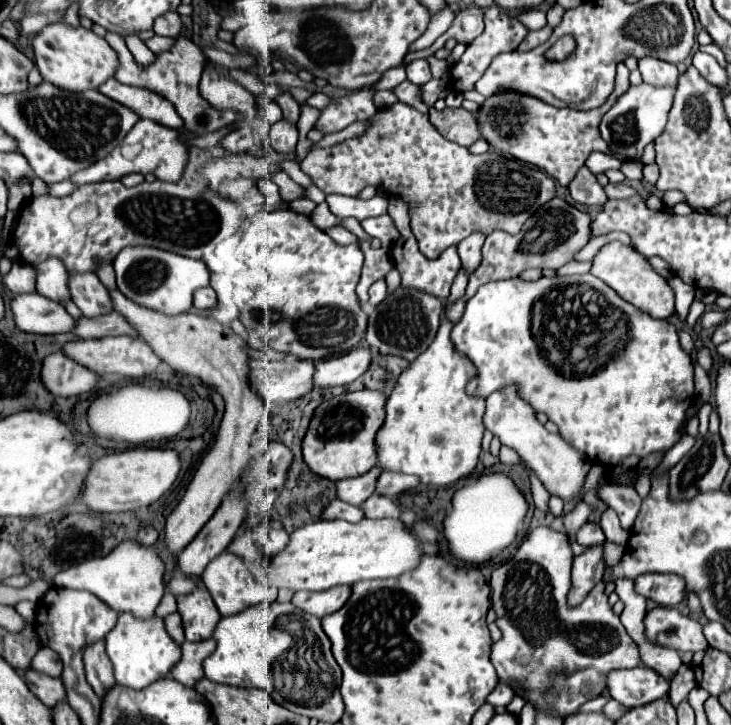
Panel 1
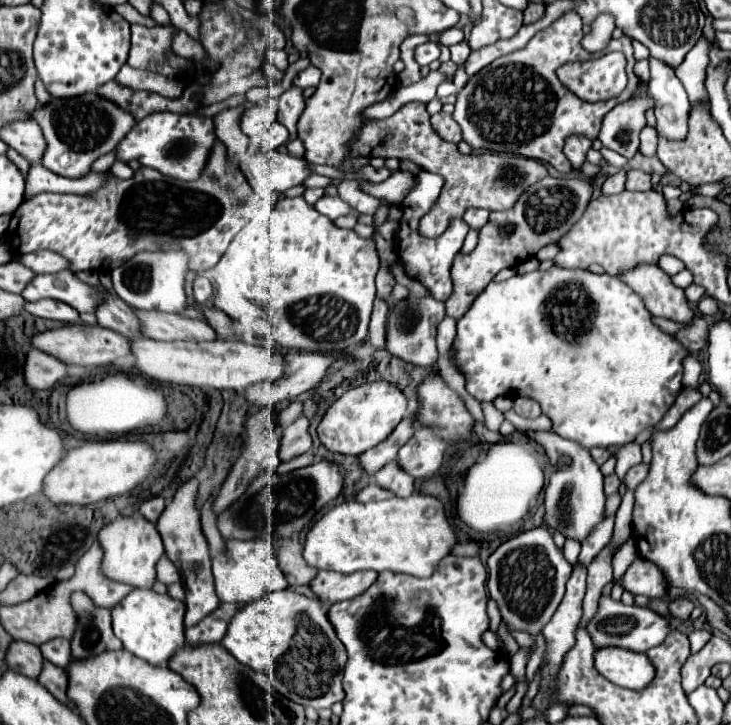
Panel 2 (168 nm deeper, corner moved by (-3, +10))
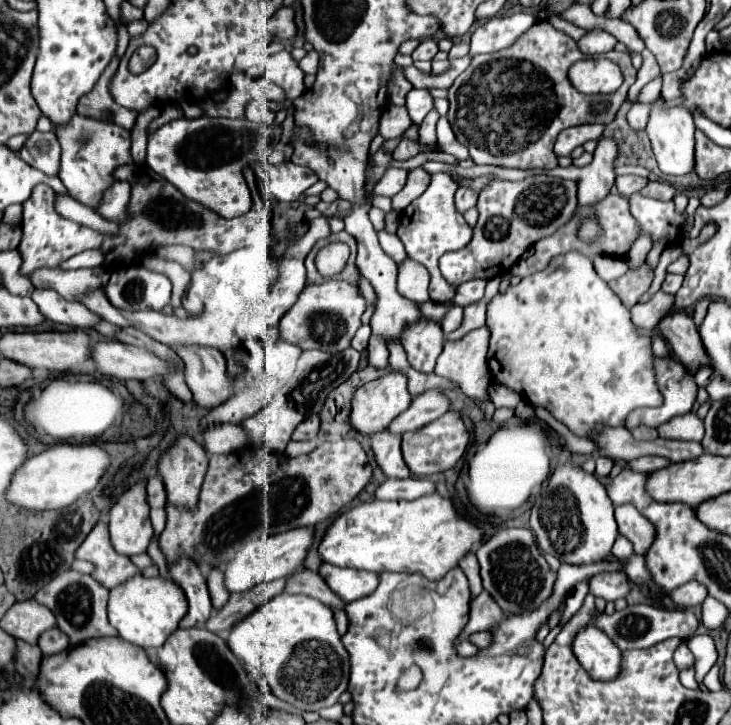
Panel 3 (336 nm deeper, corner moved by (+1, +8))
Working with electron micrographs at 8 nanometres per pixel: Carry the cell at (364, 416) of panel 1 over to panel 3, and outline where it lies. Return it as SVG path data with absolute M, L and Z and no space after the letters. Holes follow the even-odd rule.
M390 371L366 385L362 385L352 399L352 413L350 413L350 423L356 431L370 435L374 431L386 429L394 417L398 417L406 407L410 407L412 397L408 393L408 377L402 371Z

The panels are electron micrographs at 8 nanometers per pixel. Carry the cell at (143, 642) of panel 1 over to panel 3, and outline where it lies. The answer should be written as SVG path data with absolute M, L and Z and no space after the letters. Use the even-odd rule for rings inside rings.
M142 573L134 575L126 583L120 583L110 591L108 601L108 619L118 629L118 635L140 647L160 647L168 635L178 627L178 621L186 615L188 603L184 591L164 577L144 577Z

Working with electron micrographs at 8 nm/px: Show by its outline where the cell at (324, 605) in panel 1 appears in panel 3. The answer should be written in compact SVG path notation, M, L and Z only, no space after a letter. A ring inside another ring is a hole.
M328 563L320 567L320 577L346 603L374 593L380 583L378 573L360 571L360 569L342 569L342 567L334 567Z

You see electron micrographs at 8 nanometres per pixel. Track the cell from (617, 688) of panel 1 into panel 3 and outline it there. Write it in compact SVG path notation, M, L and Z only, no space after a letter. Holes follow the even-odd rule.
M592 623L578 631L578 637L572 641L572 653L578 663L594 677L610 681L620 671L620 649L610 643L608 635L598 631Z

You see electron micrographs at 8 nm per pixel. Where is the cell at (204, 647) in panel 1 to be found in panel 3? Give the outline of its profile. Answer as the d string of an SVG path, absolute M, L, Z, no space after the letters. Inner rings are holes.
M288 577L276 579L274 583L262 583L258 587L252 587L250 591L244 591L242 595L230 595L230 601L220 611L212 613L212 617L206 621L204 627L210 629L212 633L232 629L238 621L242 621L246 615L256 611L262 603L266 603L274 595L284 593L286 579Z

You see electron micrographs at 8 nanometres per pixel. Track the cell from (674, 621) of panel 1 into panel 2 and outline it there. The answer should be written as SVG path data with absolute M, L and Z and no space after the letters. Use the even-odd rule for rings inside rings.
M680 597L680 599L670 601L670 603L668 603L668 609L670 609L670 615L672 615L672 617L676 617L676 619L680 619L680 621L688 621L694 605L692 605L688 599Z

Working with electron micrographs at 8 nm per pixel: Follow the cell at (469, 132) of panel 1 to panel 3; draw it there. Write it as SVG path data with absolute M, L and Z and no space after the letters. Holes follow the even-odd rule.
M402 139L400 143L398 143L398 147L394 149L394 159L396 161L404 161L404 159L410 159L410 157L414 157L416 153L420 153L422 151L422 147L424 145L420 145L418 141L410 141L410 139Z

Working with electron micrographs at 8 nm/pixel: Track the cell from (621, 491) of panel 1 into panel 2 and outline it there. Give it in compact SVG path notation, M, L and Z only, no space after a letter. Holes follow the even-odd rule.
M644 463L634 465L634 467L626 473L626 477L624 477L624 487L634 493L634 489L642 483L642 479L646 477L646 473L648 473L648 465L644 465Z

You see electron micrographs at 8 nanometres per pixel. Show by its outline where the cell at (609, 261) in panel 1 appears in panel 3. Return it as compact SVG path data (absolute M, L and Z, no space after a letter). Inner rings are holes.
M670 311L660 325L660 335L668 341L672 353L686 365L690 375L696 375L702 367L710 367L710 357L702 347L698 329L690 315L684 311Z

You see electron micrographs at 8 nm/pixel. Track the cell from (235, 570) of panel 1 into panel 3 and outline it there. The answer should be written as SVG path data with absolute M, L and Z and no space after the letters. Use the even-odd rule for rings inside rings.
M298 527L294 531L284 531L278 535L264 535L260 539L246 543L236 553L236 557L228 563L228 567L224 571L228 591L242 593L242 591L252 589L254 585L290 575L292 571L296 571L304 563L306 553L312 547L312 543L314 543L314 527Z

